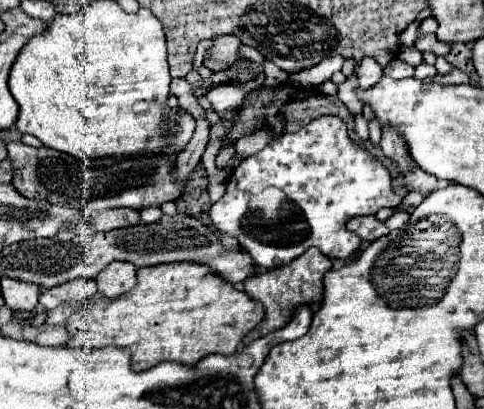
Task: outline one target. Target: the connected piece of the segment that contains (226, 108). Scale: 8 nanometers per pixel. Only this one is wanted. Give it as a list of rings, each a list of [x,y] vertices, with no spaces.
[[[218,85],[212,87],[206,93],[206,97],[212,103],[212,109],[222,119],[232,119],[236,115],[236,109],[240,109],[240,101],[244,99],[244,89],[234,85]]]

